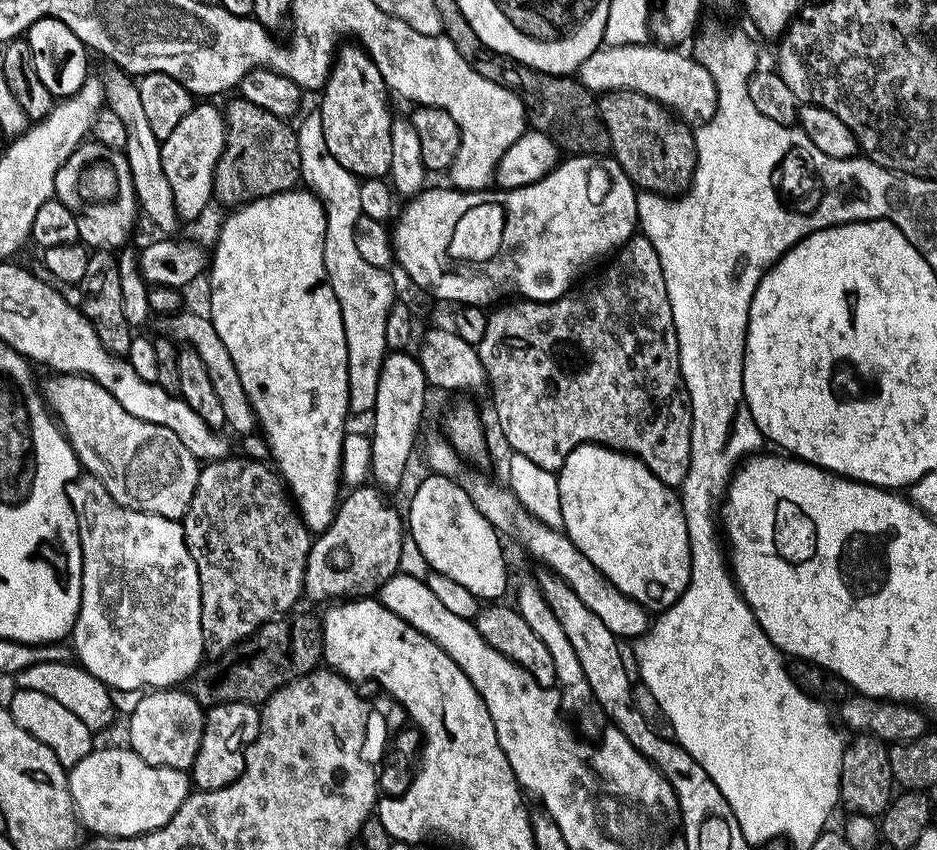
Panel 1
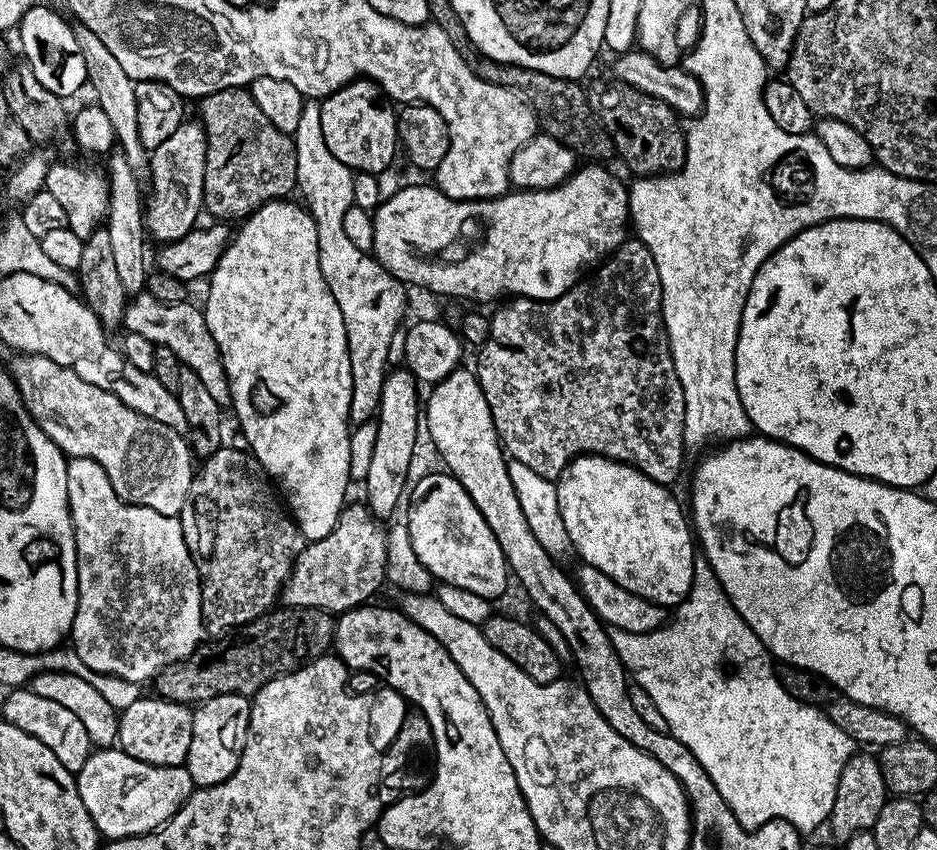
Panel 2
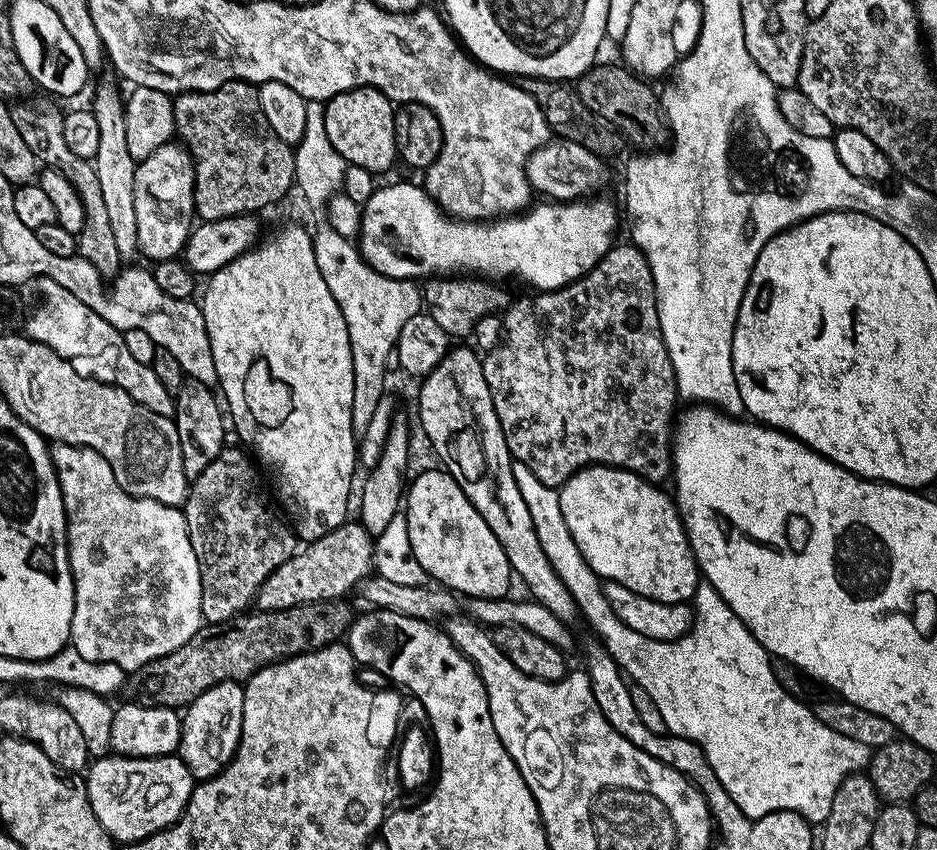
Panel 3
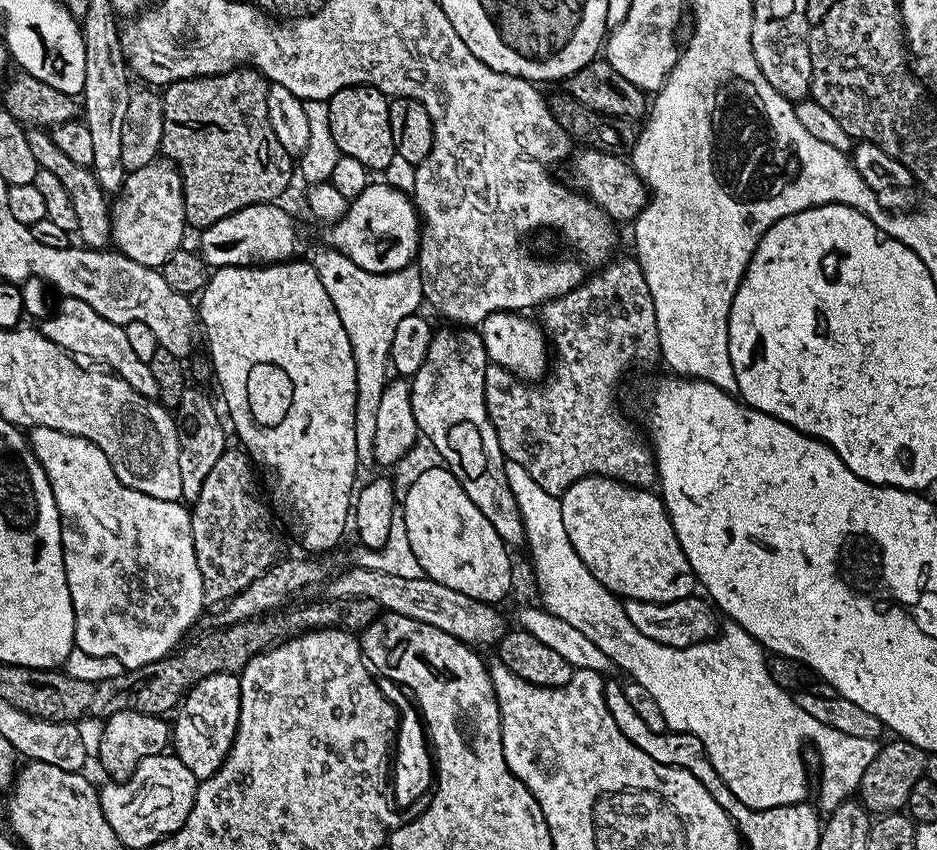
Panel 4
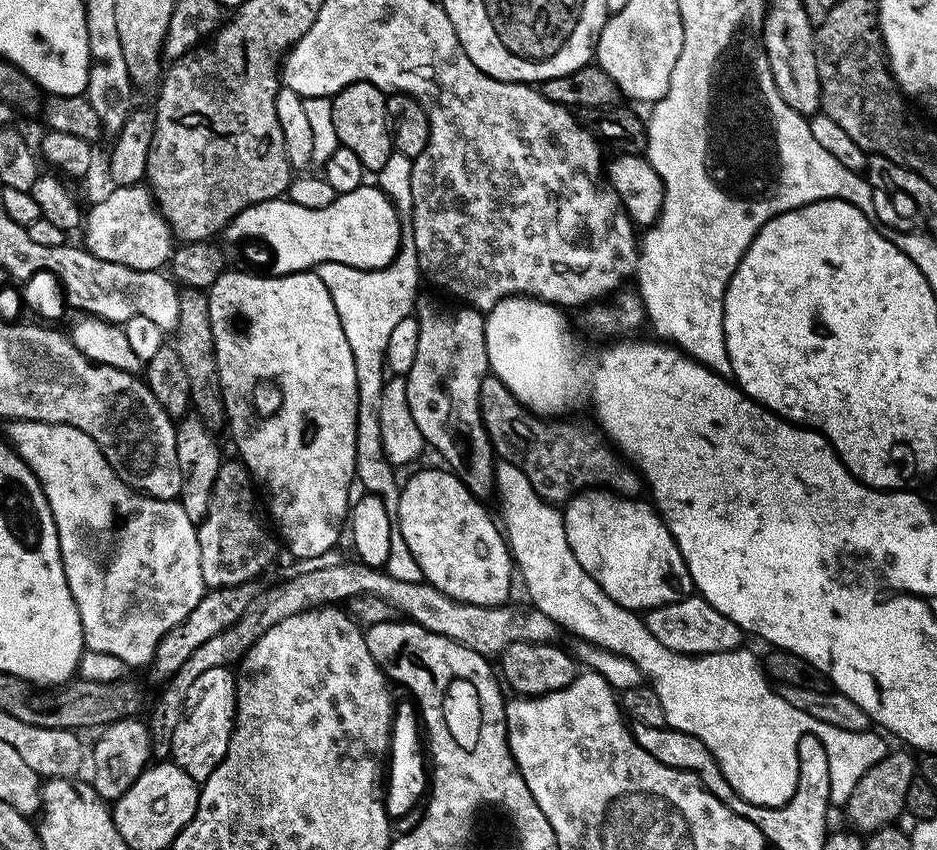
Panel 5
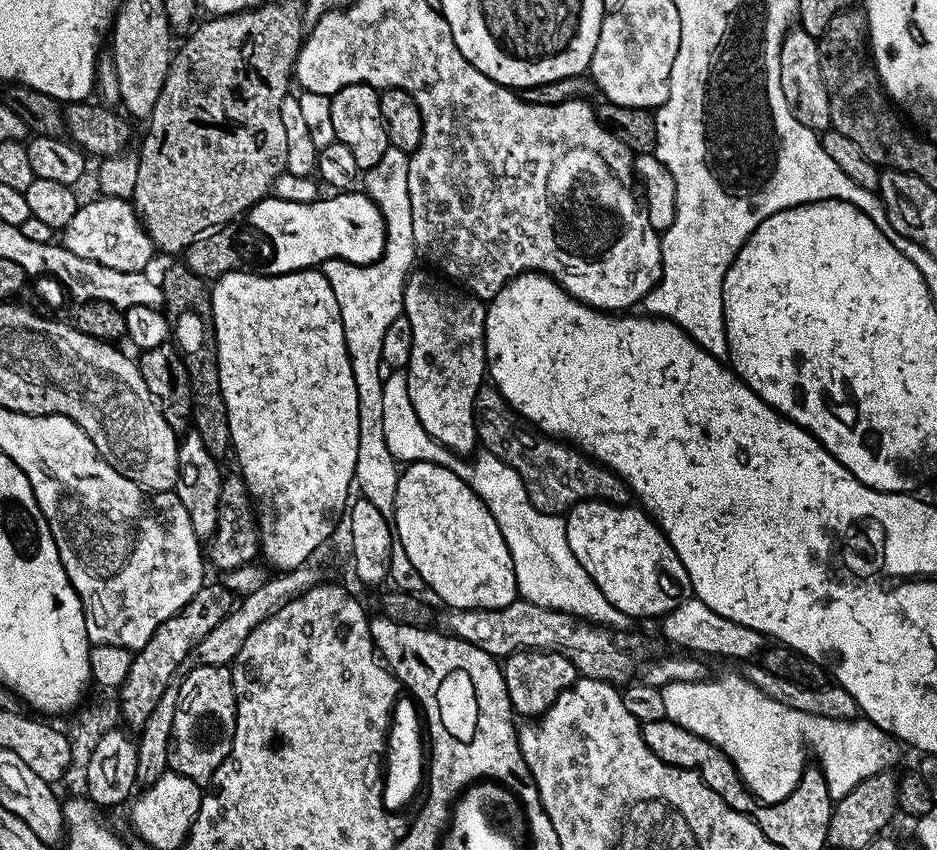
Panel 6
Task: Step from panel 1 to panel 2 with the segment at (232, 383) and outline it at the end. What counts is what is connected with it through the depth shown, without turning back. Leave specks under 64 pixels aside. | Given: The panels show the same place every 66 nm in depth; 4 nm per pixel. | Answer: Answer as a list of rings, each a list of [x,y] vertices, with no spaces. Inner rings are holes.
[[[145,290],[133,295],[127,301],[123,327],[134,334],[142,334],[142,338],[146,338],[151,344],[161,344],[174,350],[181,365],[194,370],[194,374],[198,374],[202,386],[206,386],[206,390],[210,390],[210,398],[214,398],[214,402],[218,402],[221,410],[227,409],[231,405],[232,395],[226,378],[226,370],[222,366],[220,351],[214,342],[214,334],[210,334],[210,330],[206,326],[203,311],[197,305],[195,308],[192,302],[182,304],[158,302],[158,298],[154,298]]]

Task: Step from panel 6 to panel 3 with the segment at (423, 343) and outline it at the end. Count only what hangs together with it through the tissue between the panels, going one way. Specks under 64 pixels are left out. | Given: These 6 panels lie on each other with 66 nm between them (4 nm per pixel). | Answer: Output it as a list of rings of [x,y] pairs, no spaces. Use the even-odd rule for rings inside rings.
[[[449,347],[442,362],[438,362],[432,373],[419,381],[420,397],[416,400],[416,408],[420,411],[424,436],[432,443],[437,458],[441,460],[439,463],[452,475],[454,482],[462,486],[474,510],[482,514],[482,522],[486,522],[494,538],[498,538],[498,546],[502,546],[502,554],[506,554],[513,573],[524,579],[527,595],[546,606],[546,610],[559,620],[572,622],[578,616],[576,603],[570,590],[566,590],[558,578],[554,566],[550,566],[550,558],[546,558],[542,542],[538,542],[534,518],[530,518],[530,510],[518,490],[518,482],[514,482],[512,455],[494,410],[494,398],[490,398],[490,386],[486,386],[484,361],[481,353],[476,352]]]

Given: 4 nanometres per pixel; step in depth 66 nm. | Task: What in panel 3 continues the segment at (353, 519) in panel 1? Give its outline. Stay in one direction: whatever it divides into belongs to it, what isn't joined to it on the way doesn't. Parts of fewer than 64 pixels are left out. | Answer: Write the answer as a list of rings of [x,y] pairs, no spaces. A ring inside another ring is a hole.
[[[359,522],[339,524],[322,538],[307,541],[290,558],[286,558],[286,562],[282,562],[282,566],[266,578],[266,582],[262,582],[256,592],[255,607],[262,612],[273,612],[319,600],[339,600],[347,597],[347,592],[355,593],[360,583],[367,580],[373,571],[373,543],[372,533],[367,532]]]

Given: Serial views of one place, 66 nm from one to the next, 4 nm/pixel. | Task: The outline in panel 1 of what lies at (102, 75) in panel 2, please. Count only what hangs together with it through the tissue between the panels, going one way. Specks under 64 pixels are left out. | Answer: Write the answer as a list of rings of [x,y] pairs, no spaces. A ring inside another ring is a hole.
[[[128,74],[103,77],[104,101],[106,107],[114,110],[118,118],[122,118],[122,126],[126,126],[126,146],[122,149],[128,159],[130,174],[134,182],[134,194],[141,213],[148,215],[148,220],[157,228],[157,233],[172,234],[176,227],[182,224],[174,206],[174,190],[170,182],[166,182],[166,174],[162,170],[161,141],[150,130],[150,121],[146,119],[146,110],[142,110],[142,98],[137,81]]]

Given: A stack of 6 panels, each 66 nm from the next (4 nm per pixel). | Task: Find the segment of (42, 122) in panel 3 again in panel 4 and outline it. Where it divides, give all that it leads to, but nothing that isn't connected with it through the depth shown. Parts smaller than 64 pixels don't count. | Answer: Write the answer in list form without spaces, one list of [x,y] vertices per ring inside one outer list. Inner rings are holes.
[[[35,126],[27,129],[30,150],[34,153],[37,165],[50,170],[58,182],[70,194],[70,206],[74,206],[74,215],[78,217],[78,226],[75,235],[80,236],[79,243],[85,248],[104,250],[112,244],[112,208],[110,207],[109,193],[98,182],[95,172],[86,166],[78,166],[78,162],[71,160],[67,154],[62,154],[54,142],[51,131]]]

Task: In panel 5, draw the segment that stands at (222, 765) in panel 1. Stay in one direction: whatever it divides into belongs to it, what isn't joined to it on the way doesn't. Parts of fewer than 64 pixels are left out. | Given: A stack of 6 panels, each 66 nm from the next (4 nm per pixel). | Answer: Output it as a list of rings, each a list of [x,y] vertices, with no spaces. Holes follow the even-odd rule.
[[[231,667],[211,668],[198,678],[194,678],[194,686],[190,686],[188,697],[184,700],[184,714],[172,735],[171,763],[178,765],[190,778],[203,782],[214,774],[216,767],[222,762],[226,750],[230,746],[232,727],[236,724],[236,674]]]

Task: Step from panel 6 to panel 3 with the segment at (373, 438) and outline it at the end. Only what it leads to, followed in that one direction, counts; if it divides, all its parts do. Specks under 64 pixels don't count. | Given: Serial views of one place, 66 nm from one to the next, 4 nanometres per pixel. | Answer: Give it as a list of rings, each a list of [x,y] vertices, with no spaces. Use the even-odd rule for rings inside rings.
[[[320,244],[320,257],[316,261],[322,278],[326,278],[326,286],[330,286],[330,294],[334,294],[334,302],[338,302],[338,310],[342,310],[342,318],[346,318],[354,362],[354,406],[350,406],[350,414],[352,428],[361,437],[366,434],[366,426],[370,426],[378,402],[386,395],[384,371],[388,360],[390,364],[393,359],[402,325],[422,311],[422,292],[413,281],[383,276],[368,264],[364,268],[352,268],[352,264],[340,268],[336,256],[324,256],[324,244]]]

